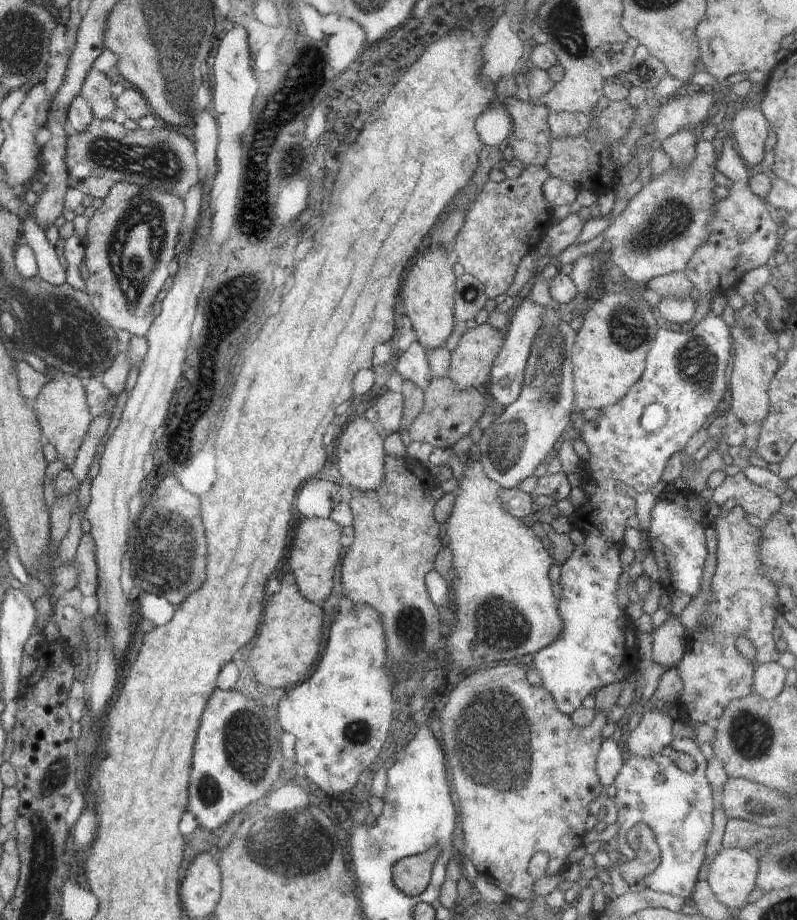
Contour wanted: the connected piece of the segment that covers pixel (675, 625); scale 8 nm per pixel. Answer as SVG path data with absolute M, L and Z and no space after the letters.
M678 616L668 617L653 630L653 659L667 669L676 667L684 656L687 630L682 626Z

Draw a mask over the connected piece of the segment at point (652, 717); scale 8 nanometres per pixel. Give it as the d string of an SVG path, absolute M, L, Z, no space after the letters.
M655 708L648 711L640 719L640 722L630 731L628 736L628 749L637 755L645 756L660 754L660 750L670 745L676 738L674 720Z

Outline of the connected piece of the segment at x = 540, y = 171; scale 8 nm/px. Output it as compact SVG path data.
M527 166L518 178L505 178L499 183L489 180L482 188L482 192L468 205L465 223L458 233L453 249L457 262L462 264L464 272L470 273L481 282L487 298L496 298L510 288L520 261L528 253L534 251L537 244L547 234L553 220L552 208L544 200L541 188L550 177L551 174L543 166Z

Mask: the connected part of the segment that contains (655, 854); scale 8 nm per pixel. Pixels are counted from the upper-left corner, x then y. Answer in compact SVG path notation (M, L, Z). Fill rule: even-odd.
M646 824L632 825L628 834L640 834L640 838L636 838L636 840L638 840L638 844L642 842L642 846L634 848L634 842L632 842L632 848L638 852L638 856L619 864L620 876L628 882L630 891L639 893L648 889L644 879L657 869L661 861L661 854L655 836Z

